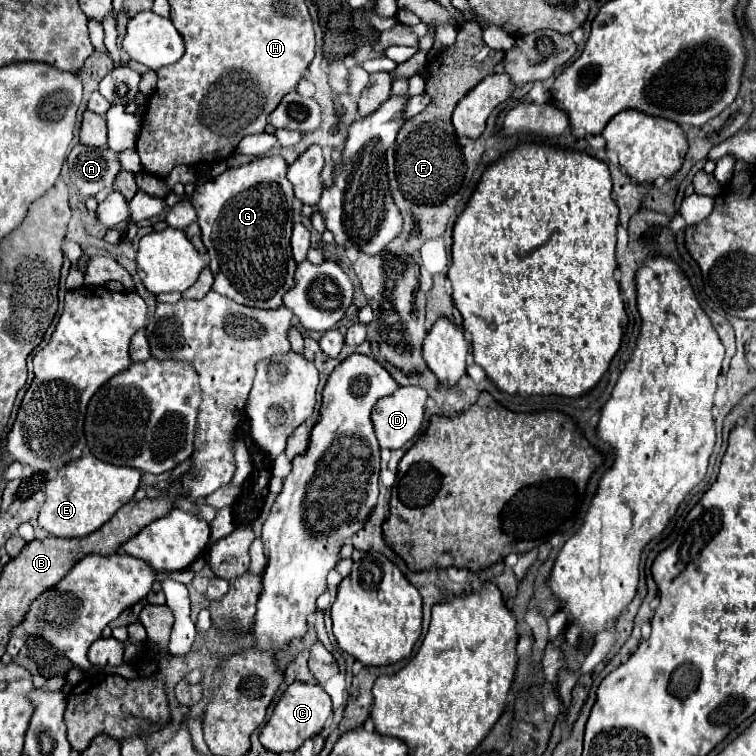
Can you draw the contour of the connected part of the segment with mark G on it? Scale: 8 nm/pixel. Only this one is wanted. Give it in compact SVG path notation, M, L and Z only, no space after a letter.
M282 156L254 158L196 186L190 196L178 196L173 191L166 196L168 206L180 200L192 202L210 256L210 270L216 278L212 288L238 304L280 308L286 288L294 284L296 262L290 250L294 190L286 178L286 170L288 164Z

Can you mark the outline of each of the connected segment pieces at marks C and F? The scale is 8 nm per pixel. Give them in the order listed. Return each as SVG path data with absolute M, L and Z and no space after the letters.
M292 682L284 696L274 706L274 712L266 726L260 732L260 742L270 752L296 752L306 738L322 732L326 720L332 716L332 702L330 696L322 690L320 684L306 684L306 682Z
M466 22L458 28L458 38L452 48L442 52L442 56L432 58L428 68L426 92L432 96L428 108L424 108L418 116L412 116L404 122L394 142L396 154L396 176L400 190L406 200L414 204L442 204L446 198L456 194L462 186L466 174L466 162L462 154L462 146L452 126L452 112L456 104L488 74L494 72L494 66L504 58L504 52L492 50L482 40L482 28L478 22Z

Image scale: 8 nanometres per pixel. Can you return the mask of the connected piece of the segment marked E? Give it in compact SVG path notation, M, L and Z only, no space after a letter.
M82 456L70 464L66 464L64 468L58 470L56 478L52 478L46 484L46 502L38 514L38 524L48 530L54 536L60 538L80 538L86 534L96 532L102 524L106 524L120 506L124 506L126 502L132 500L134 492L140 486L140 476L142 472L138 472L136 468L126 468L126 466L114 466L114 464L106 464L102 460L98 460L96 456Z

